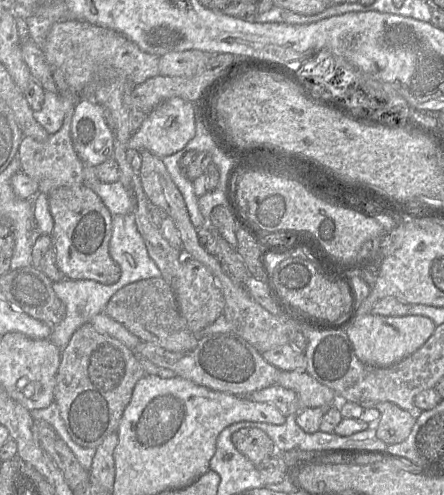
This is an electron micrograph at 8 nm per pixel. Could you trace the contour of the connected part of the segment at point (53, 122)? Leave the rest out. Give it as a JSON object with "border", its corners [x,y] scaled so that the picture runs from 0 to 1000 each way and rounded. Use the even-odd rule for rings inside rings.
{"border":[[[101,184],[99,206],[88,224],[74,226],[77,238],[110,273],[128,269],[140,253],[149,228],[169,218],[176,204],[155,204],[133,190]]]}

